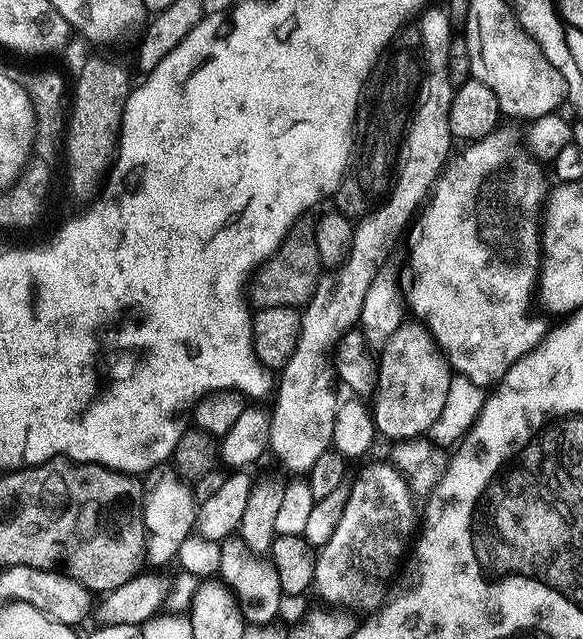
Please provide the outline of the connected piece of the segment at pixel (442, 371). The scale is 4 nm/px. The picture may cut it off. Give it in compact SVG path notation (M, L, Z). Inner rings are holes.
M426 327L393 331L378 354L377 392L374 394L373 416L376 430L395 439L419 439L430 434L433 423L445 411L445 399L449 396L449 383L453 370L447 363L442 349Z

